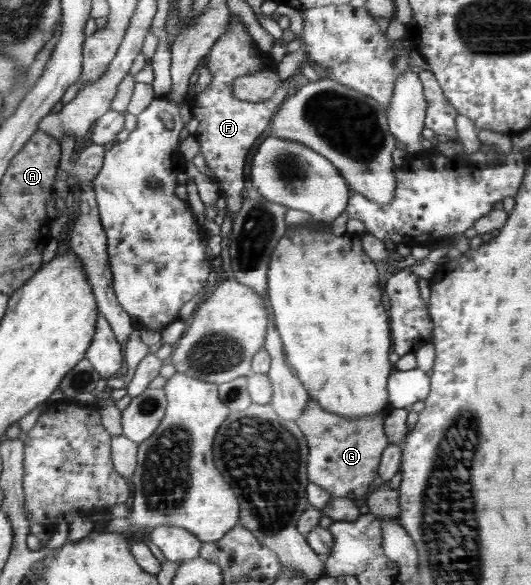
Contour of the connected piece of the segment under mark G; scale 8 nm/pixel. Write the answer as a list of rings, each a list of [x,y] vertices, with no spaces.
[[[310,396],[295,420],[304,438],[309,440],[309,483],[319,484],[333,498],[356,500],[365,496],[371,482],[379,476],[380,461],[389,444],[383,432],[386,414],[387,410],[363,419],[347,418],[325,412]]]

